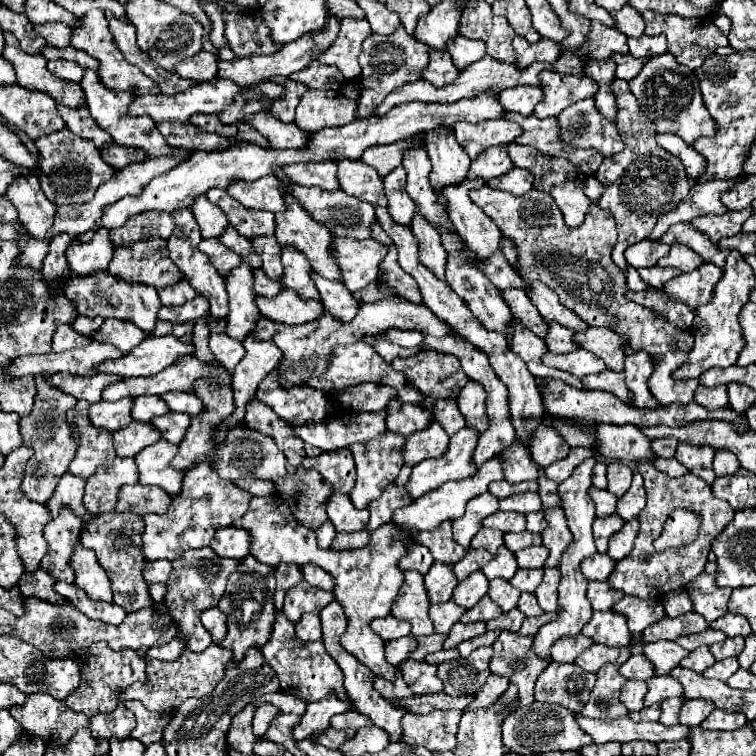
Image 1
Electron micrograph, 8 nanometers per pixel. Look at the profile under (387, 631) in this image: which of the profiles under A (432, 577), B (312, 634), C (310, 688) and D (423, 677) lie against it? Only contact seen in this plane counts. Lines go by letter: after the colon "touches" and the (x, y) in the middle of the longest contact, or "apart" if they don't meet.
A: apart
B: apart
C: apart
D: apart

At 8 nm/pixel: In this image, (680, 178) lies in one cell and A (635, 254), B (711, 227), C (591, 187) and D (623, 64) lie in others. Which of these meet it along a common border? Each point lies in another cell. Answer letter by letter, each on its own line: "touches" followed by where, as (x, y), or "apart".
A: touches (628, 247)
B: apart
C: touches (602, 186)
D: touches (623, 79)

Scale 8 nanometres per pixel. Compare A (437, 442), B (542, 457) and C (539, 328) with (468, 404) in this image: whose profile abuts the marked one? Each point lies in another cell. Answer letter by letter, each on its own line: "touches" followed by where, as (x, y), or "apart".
A: apart
B: apart
C: apart

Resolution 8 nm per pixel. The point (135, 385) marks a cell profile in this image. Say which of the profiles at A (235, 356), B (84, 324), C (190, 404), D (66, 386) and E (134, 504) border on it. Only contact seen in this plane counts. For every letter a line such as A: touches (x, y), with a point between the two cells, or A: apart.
A: touches (226, 369)
B: apart
C: touches (176, 391)
D: touches (105, 387)
E: apart

